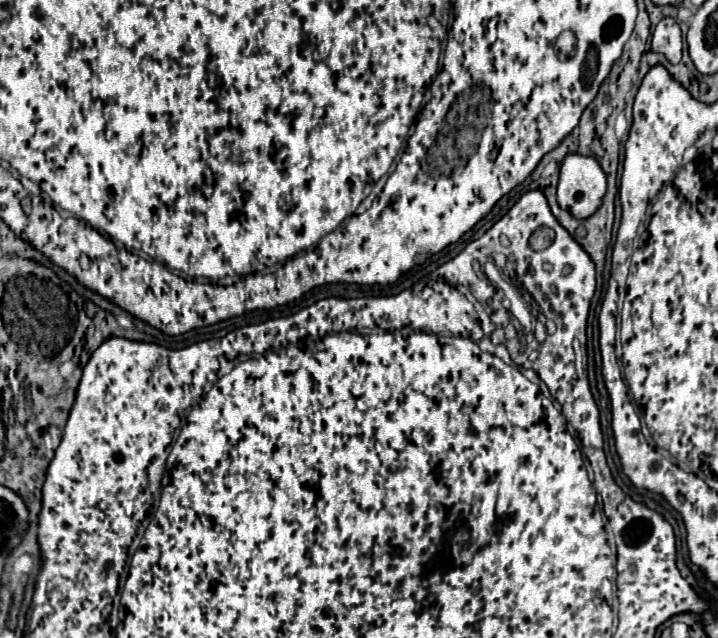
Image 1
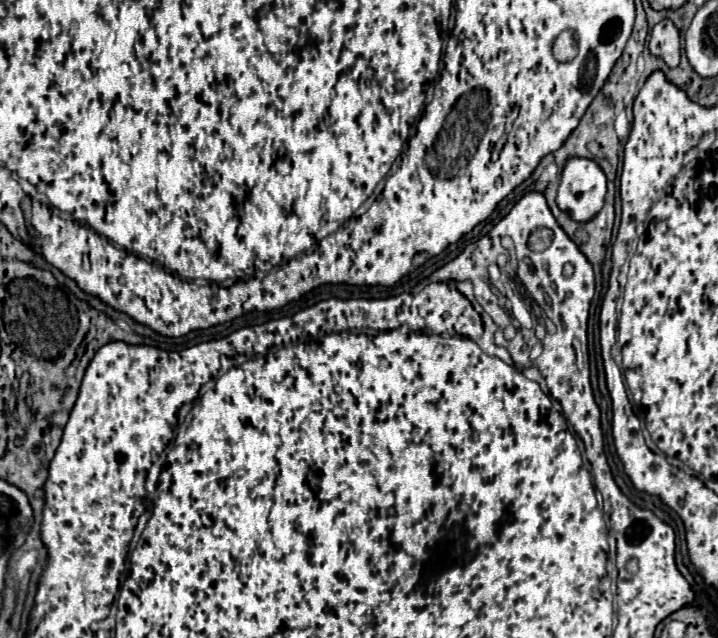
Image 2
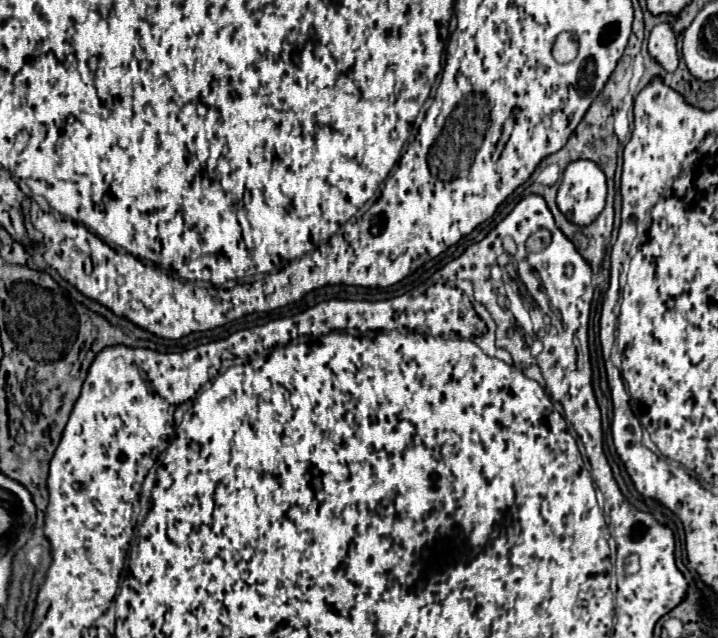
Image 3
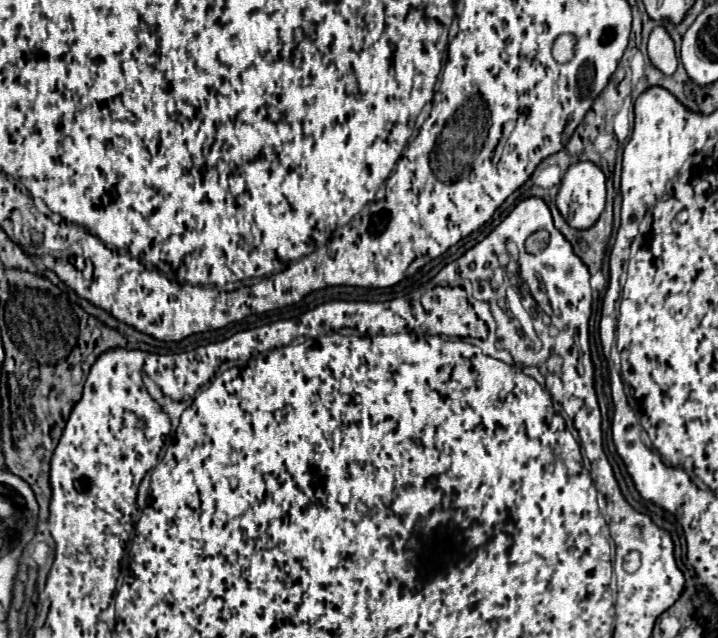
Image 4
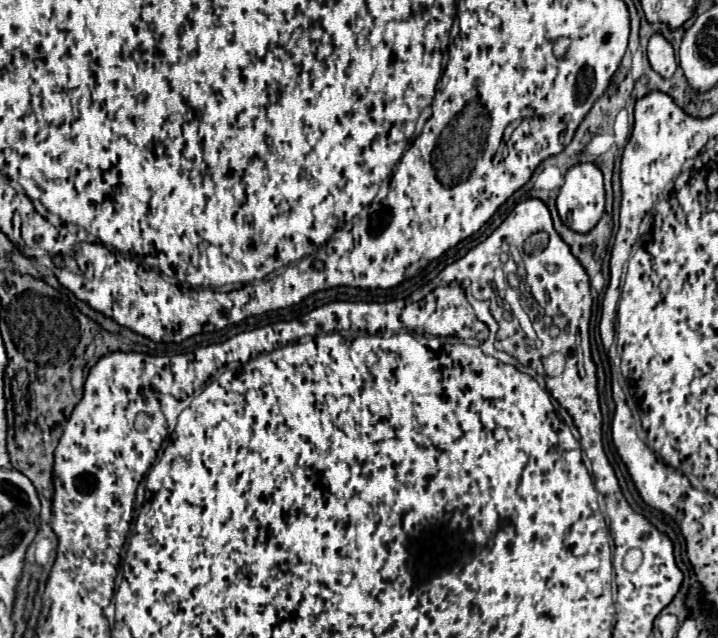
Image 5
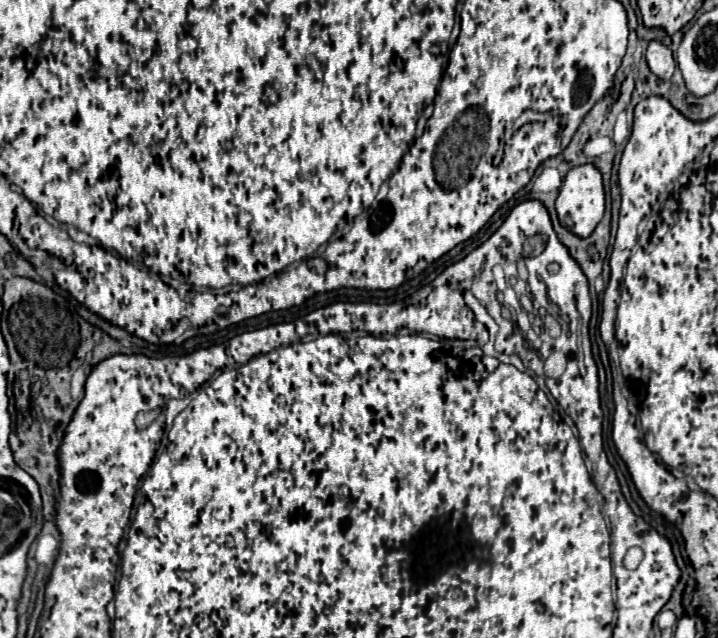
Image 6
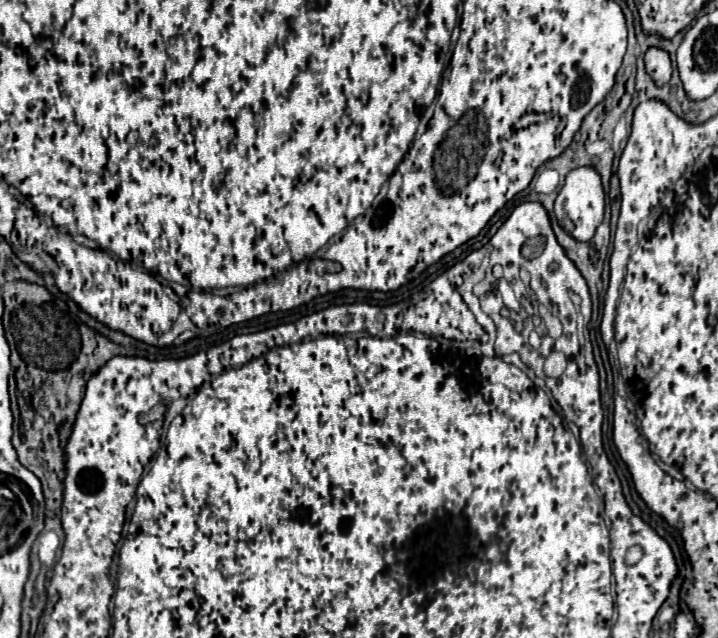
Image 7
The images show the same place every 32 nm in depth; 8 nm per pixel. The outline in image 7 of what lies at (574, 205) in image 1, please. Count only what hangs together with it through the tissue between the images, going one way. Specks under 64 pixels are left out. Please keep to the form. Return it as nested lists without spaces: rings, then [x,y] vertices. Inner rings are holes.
[[[580,166],[570,170],[564,180],[564,186],[558,192],[554,212],[556,212],[558,224],[570,236],[574,236],[576,240],[590,240],[604,216],[604,188],[602,188],[600,174],[592,166]]]

